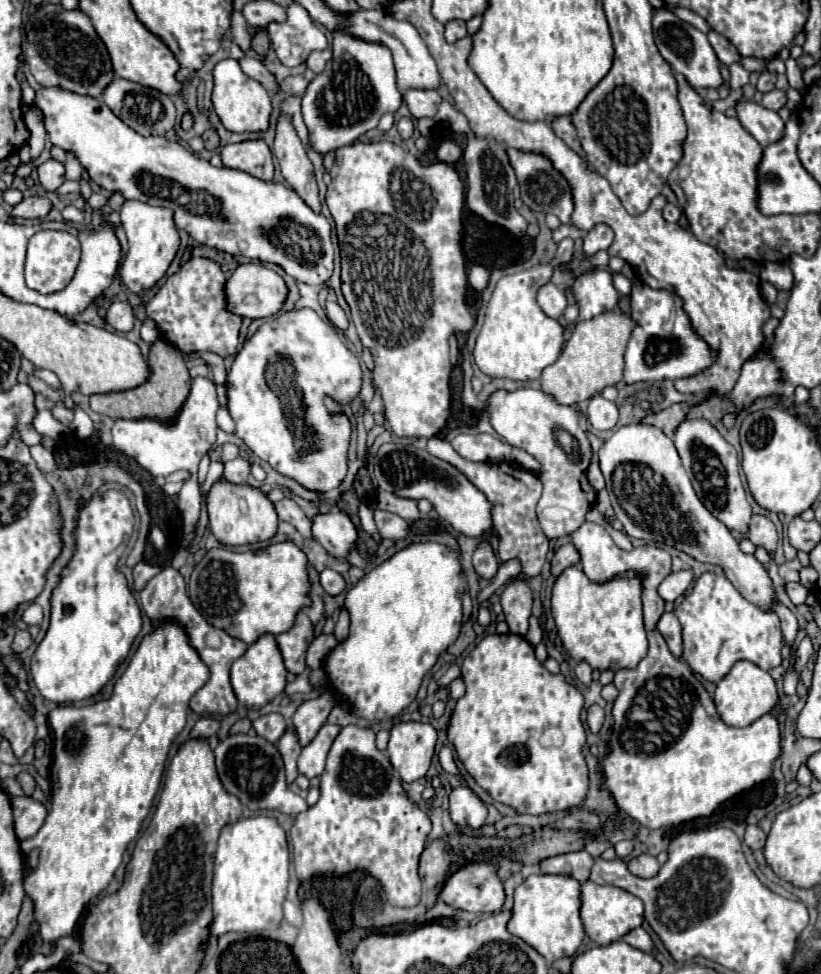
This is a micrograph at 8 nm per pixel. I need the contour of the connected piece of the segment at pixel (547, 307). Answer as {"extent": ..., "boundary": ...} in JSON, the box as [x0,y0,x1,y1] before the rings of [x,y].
{"extent":[537,283,567,319],"boundary":[[[547,283],[539,289],[537,293],[537,303],[539,307],[543,309],[543,313],[551,319],[561,319],[563,313],[565,313],[565,307],[567,307],[567,295],[563,289],[557,289],[555,285]]]}

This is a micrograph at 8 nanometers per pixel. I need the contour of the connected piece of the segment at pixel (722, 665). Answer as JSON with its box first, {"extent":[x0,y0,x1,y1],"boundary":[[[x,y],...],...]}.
{"extent":[675,573,783,681],"boundary":[[[703,573],[681,605],[675,607],[675,615],[683,627],[681,659],[707,681],[721,681],[733,663],[741,659],[747,659],[765,671],[781,665],[783,635],[777,613],[749,603],[725,575]]]}

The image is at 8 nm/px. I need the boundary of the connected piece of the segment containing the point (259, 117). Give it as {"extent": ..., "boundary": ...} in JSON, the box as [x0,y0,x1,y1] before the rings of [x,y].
{"extent":[213,59,271,133],"boundary":[[[223,59],[215,65],[213,69],[213,109],[217,113],[217,117],[221,119],[223,127],[235,133],[243,133],[243,131],[265,131],[269,125],[269,113],[271,113],[271,99],[267,89],[247,77],[239,63],[235,59]]]}

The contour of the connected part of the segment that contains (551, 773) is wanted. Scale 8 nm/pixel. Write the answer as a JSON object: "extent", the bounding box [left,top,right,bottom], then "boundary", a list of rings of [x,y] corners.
{"extent":[447,635,589,815],"boundary":[[[487,635],[463,661],[461,677],[467,693],[457,701],[447,727],[459,761],[467,773],[495,801],[513,807],[517,813],[539,815],[581,805],[587,795],[589,777],[581,755],[585,729],[581,723],[583,695],[565,683],[561,675],[549,673],[535,657],[533,647],[521,635]]]}

